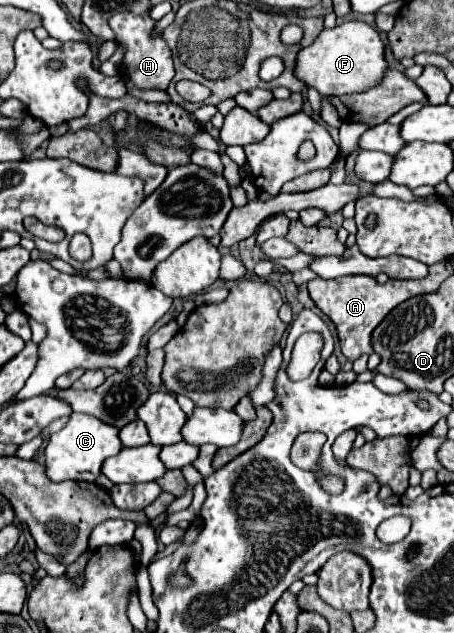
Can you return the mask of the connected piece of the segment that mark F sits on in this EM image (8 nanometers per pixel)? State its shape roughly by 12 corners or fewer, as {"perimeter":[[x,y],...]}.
{"perimeter":[[352,20],[298,52],[294,74],[322,96],[376,86],[380,34]]}

